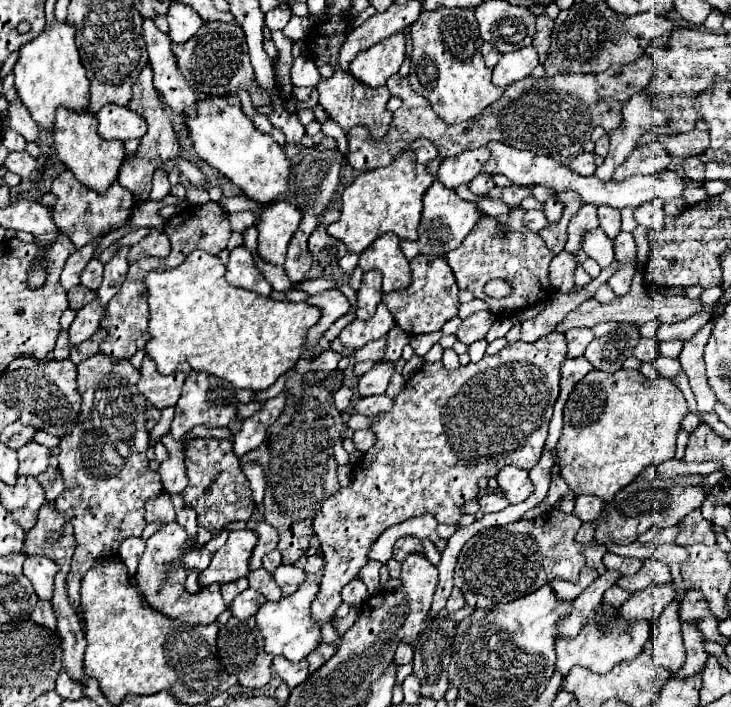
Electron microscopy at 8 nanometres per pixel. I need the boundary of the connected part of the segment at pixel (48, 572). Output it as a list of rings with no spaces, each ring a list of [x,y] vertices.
[[[27,556],[23,564],[23,574],[31,580],[41,600],[53,598],[53,578],[57,572],[59,572],[59,566],[45,556]]]

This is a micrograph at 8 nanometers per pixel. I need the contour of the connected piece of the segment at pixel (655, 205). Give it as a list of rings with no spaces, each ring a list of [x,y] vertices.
[[[649,200],[647,204],[635,208],[635,220],[651,232],[663,230],[663,216],[663,200]]]

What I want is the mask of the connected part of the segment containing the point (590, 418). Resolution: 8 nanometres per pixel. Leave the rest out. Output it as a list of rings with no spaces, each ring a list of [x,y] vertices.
[[[625,368],[615,374],[591,370],[565,404],[565,426],[555,448],[559,474],[573,494],[593,494],[611,502],[645,468],[675,456],[675,438],[687,414],[687,402],[671,378],[651,380]]]

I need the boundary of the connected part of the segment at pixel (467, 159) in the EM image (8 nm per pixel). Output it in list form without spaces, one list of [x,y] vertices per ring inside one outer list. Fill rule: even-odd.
[[[481,146],[475,150],[461,152],[459,156],[445,158],[439,168],[439,182],[447,188],[457,188],[459,184],[469,184],[479,172],[483,162],[489,160],[489,148]]]

